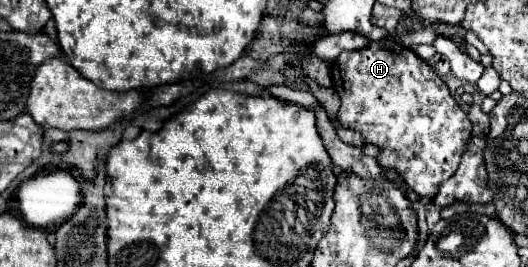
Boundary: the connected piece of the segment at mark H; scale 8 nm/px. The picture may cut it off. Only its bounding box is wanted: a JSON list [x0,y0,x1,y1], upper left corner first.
[331,37,471,197]

